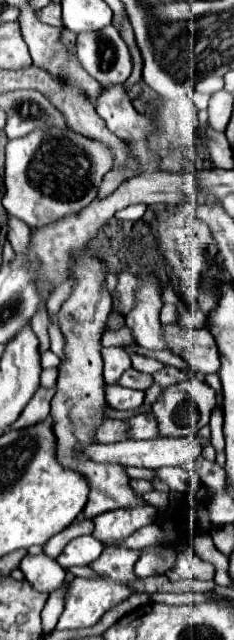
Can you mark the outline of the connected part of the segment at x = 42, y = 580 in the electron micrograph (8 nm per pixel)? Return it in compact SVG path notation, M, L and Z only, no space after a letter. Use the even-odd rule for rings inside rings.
M43 553L35 555L35 557L25 555L19 569L23 571L23 575L31 583L31 587L39 593L51 595L53 591L61 589L61 585L65 583L65 569Z

